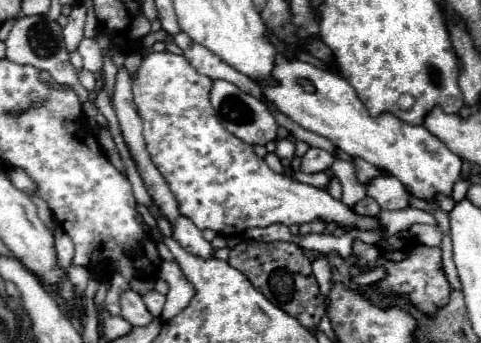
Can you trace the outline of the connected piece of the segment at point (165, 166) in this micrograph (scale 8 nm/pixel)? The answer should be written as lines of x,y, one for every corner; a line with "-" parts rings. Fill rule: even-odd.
151,52
143,56
139,70
133,76
133,98
139,110
139,116
143,118
143,136
147,144
147,152
151,156
151,162
157,166
165,182
169,184
171,192
175,194
179,212
187,216
197,228
205,230
211,228
217,234
231,236
241,234
255,226
269,226
275,222
281,222
285,226
291,224
305,224
313,222
317,218
325,222
337,222
341,228
353,226
361,230
371,230
377,226
375,218
359,216
349,206
345,206
341,200
335,200
329,196
327,190
301,184
293,178
287,178
283,174
273,172
263,158
259,158
253,152
253,146
235,138
231,132
227,132
217,114
213,114
213,106
209,102
209,90
211,80
203,74
199,74
181,54
171,52

